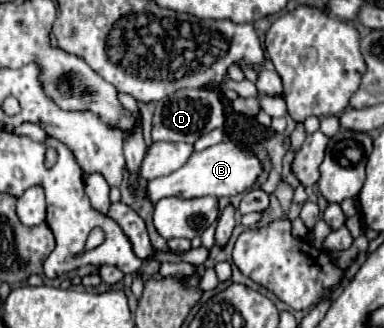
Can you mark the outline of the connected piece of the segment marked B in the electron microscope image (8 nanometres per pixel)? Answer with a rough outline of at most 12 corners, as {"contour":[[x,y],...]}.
{"contour":[[227,139],[149,181],[153,203],[177,195],[233,197],[261,161]]}

